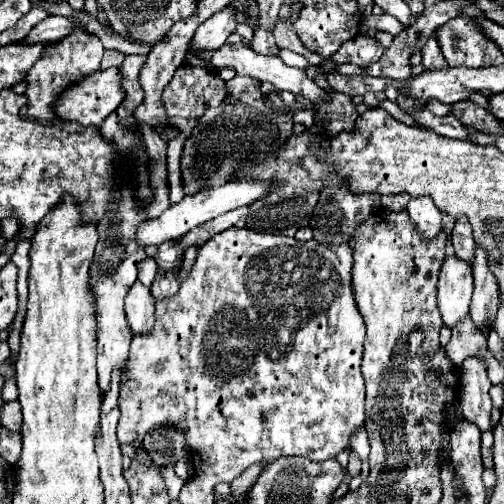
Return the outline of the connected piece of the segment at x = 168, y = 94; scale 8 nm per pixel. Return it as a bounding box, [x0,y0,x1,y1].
[162,66,226,118]

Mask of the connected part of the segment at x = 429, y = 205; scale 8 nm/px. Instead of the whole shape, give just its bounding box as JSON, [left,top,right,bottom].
[408,196,442,242]

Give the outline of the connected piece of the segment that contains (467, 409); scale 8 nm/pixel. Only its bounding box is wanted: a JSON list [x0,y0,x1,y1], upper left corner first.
[460,358,492,430]

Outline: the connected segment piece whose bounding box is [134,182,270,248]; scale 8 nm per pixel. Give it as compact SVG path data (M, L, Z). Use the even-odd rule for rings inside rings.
M228 182L218 188L206 188L196 192L196 196L184 196L178 204L172 204L168 210L164 210L158 218L150 218L144 224L140 224L140 230L136 230L136 244L146 248L146 246L160 246L164 242L174 242L182 238L186 232L192 228L212 220L214 216L220 216L224 212L230 212L240 206L248 206L250 202L258 200L268 192L270 184L268 182Z

